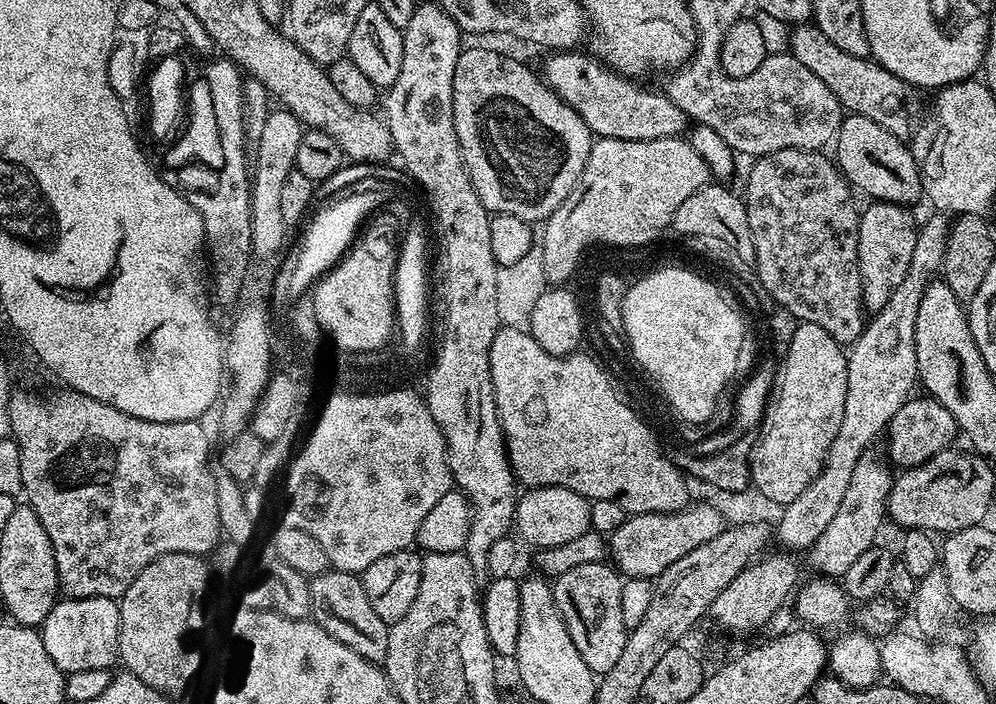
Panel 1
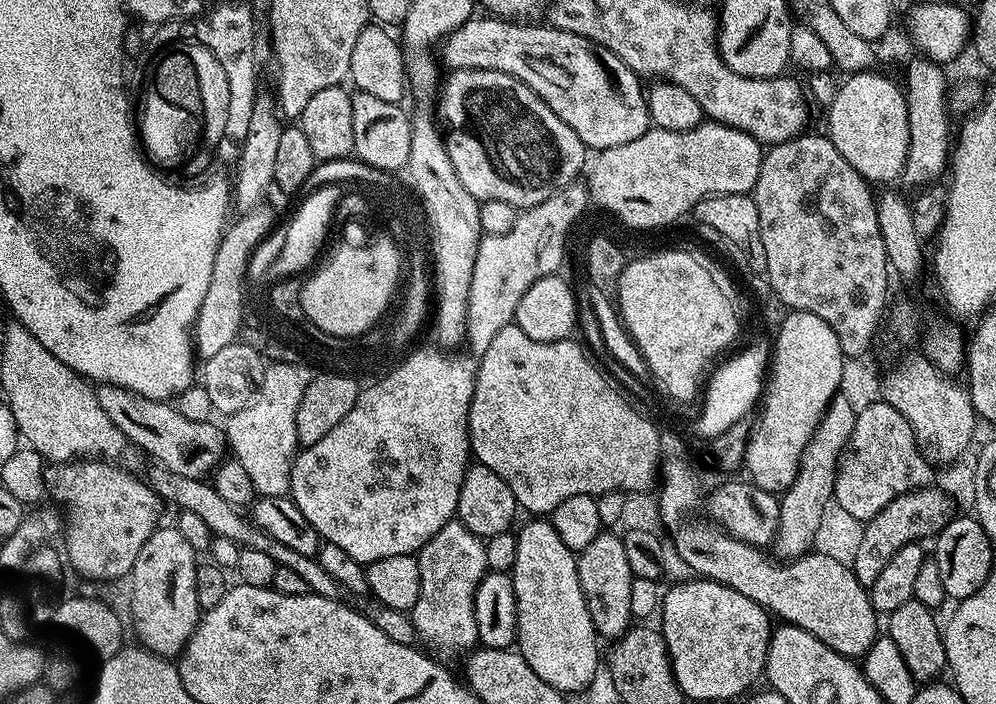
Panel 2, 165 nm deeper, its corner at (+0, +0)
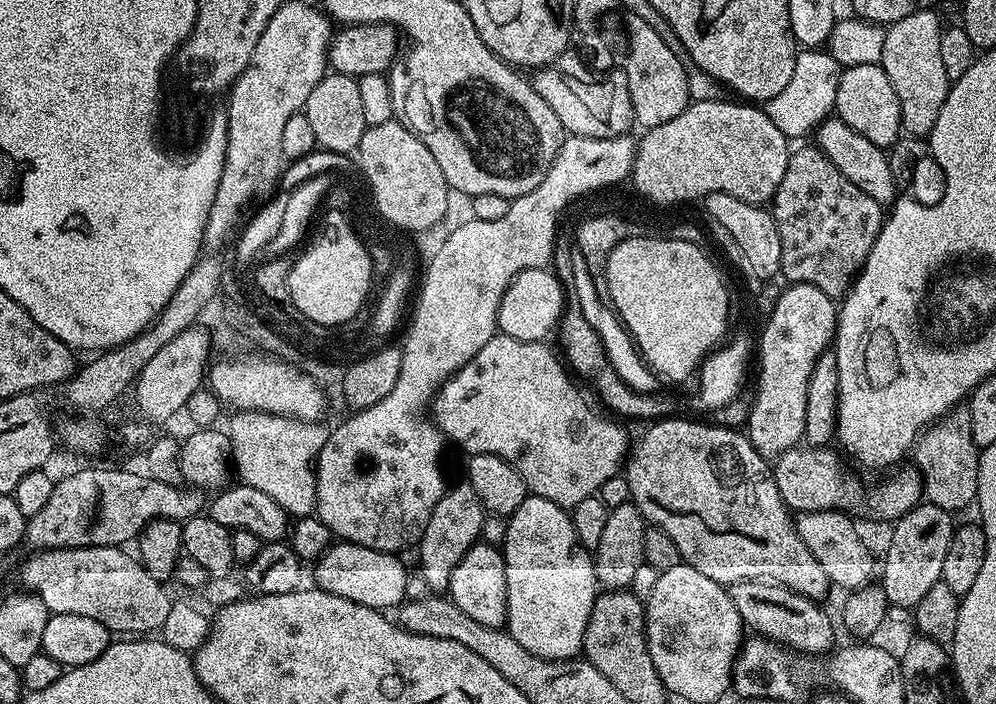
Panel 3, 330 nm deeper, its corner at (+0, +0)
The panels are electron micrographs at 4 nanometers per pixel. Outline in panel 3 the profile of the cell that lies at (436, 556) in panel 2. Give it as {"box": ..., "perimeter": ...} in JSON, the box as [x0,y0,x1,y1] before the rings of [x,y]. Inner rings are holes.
{"box":[418,482,485,594],"perimeter":[[[460,482],[447,489],[444,496],[434,506],[434,514],[430,514],[430,522],[426,522],[426,530],[422,534],[418,551],[420,551],[420,576],[424,579],[425,589],[440,594],[447,589],[450,574],[454,574],[454,566],[481,539],[480,531],[485,518],[482,502],[478,502],[478,494],[474,494],[467,482]]]}

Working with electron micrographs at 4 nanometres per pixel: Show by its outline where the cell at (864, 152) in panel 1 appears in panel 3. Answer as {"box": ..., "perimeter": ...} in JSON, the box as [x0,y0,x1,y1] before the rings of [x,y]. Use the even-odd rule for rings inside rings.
{"box":[834,64,902,150],"perimeter":[[[879,64],[843,69],[834,112],[838,119],[850,126],[850,130],[858,130],[862,138],[868,138],[885,150],[902,135],[898,94],[894,94],[894,86],[890,86],[890,78],[886,78]]]}

